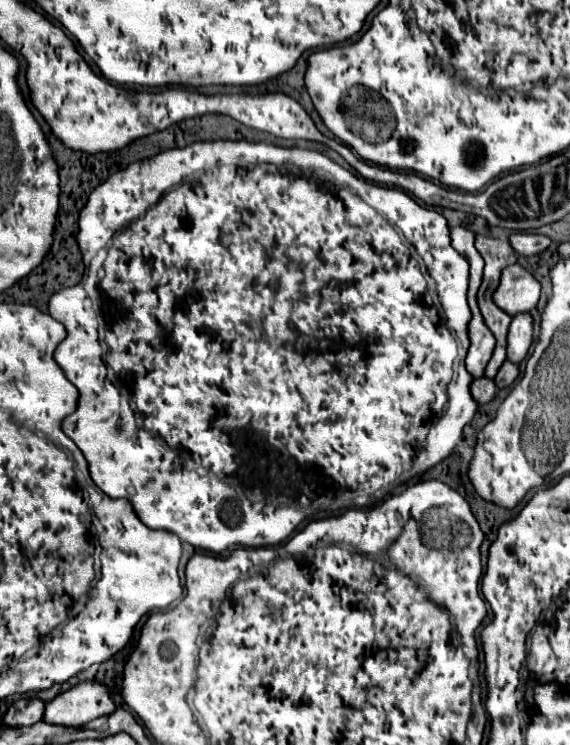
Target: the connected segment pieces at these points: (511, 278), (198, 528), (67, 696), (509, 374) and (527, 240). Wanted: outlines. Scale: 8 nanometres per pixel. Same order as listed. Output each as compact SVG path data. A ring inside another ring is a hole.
M513 264L503 268L501 284L493 294L493 300L507 314L515 316L519 312L531 312L539 302L539 294L541 284L535 280L535 276L521 264Z
M239 140L195 142L185 148L173 148L161 152L159 156L133 162L125 170L111 174L103 184L99 184L99 188L95 188L95 192L91 192L79 216L77 244L81 254L89 260L105 248L109 240L113 240L103 264L106 274L98 284L104 301L99 314L107 316L107 360L103 358L103 348L99 346L97 314L93 312L83 286L77 284L63 288L49 298L49 314L63 322L67 330L67 338L55 350L55 360L63 368L67 380L79 390L77 408L63 420L61 428L89 462L89 474L95 486L111 498L127 498L147 528L173 532L183 542L213 554L233 552L237 548L277 546L285 542L297 526L305 522L305 518L325 514L337 516L353 508L371 508L377 500L397 488L399 482L419 476L423 470L427 472L451 456L463 428L475 418L479 408L469 392L473 376L463 364L459 364L457 376L451 380L451 368L455 364L455 356L459 354L459 346L467 346L463 340L469 340L467 324L471 320L471 310L467 304L469 264L451 246L447 220L439 212L419 206L397 188L383 188L361 178L353 184L335 184L323 170L305 168L295 162L293 158L301 152L305 154L305 150L299 148L277 148L271 144L251 144ZM285 164L293 166L297 176L281 172L281 166ZM403 238L415 246L419 256L425 260L427 272L437 280L437 304L427 304L423 300L427 280L419 262L411 258L411 250ZM319 276L327 288L319 288ZM403 468L411 470L401 476L403 480L395 480Z
M87 680L79 682L67 692L59 694L45 708L45 722L61 726L85 726L99 716L107 716L115 710L115 702L109 688L103 682Z
M505 360L505 362L503 362L503 366L499 368L497 376L495 376L495 384L497 384L497 388L511 386L511 384L515 382L515 378L517 378L517 376L519 376L519 364Z
M513 234L509 236L509 244L521 256L535 256L545 252L551 246L551 238L545 234Z

